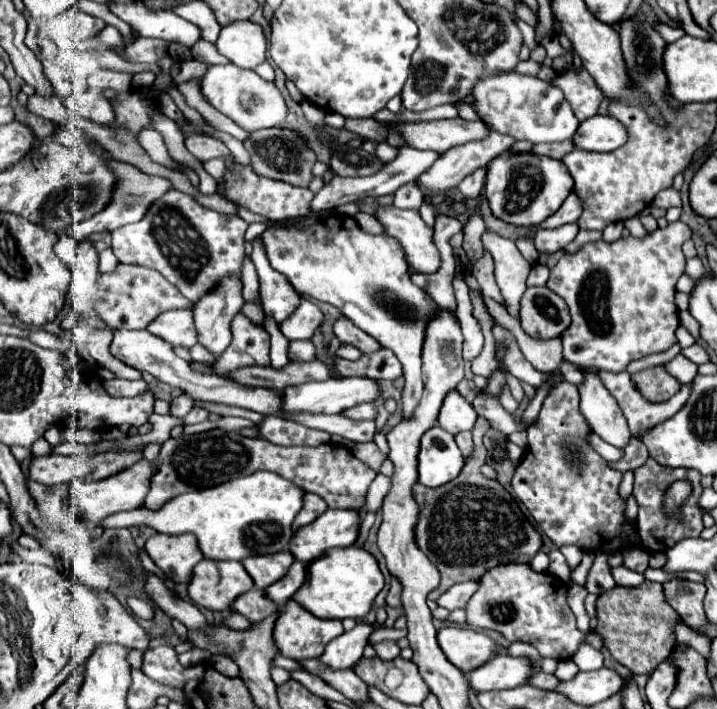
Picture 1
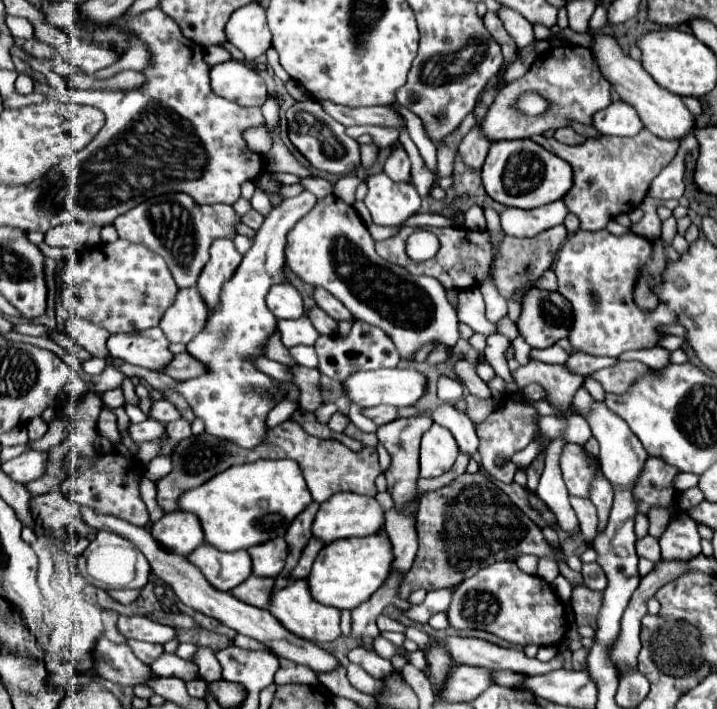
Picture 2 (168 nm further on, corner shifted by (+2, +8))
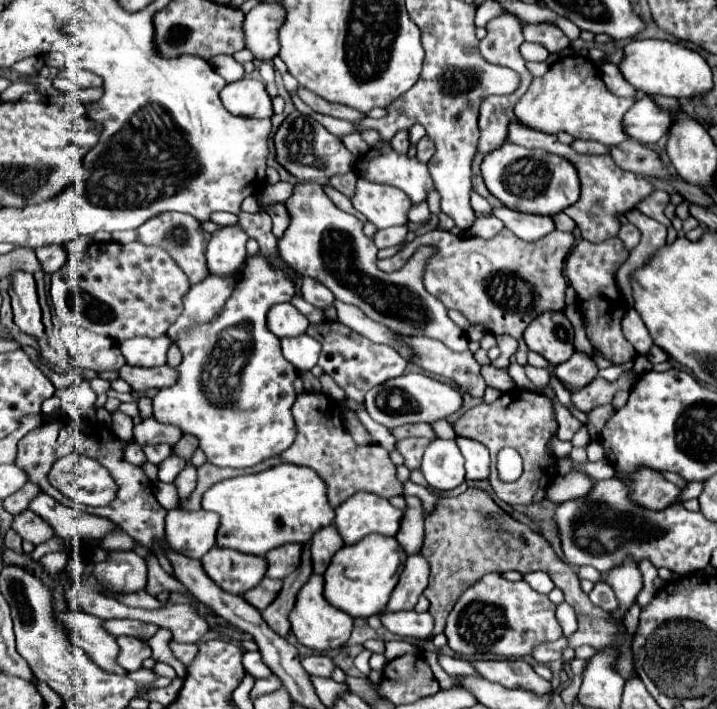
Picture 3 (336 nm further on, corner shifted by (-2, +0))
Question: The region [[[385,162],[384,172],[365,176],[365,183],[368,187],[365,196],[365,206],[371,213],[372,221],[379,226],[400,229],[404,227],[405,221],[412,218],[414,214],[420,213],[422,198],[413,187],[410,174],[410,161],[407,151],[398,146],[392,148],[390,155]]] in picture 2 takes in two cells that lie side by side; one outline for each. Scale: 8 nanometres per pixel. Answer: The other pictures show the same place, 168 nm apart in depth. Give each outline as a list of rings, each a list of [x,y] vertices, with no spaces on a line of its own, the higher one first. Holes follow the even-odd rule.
[[[402,146],[394,147],[388,157],[385,162],[384,173],[395,182],[410,183],[412,177],[407,151]]]
[[[384,172],[365,176],[364,181],[368,187],[364,202],[371,213],[374,224],[400,229],[404,227],[406,220],[412,218],[414,214],[420,213],[419,208],[421,208],[422,198],[419,197],[417,190],[413,187],[413,183],[395,182]]]

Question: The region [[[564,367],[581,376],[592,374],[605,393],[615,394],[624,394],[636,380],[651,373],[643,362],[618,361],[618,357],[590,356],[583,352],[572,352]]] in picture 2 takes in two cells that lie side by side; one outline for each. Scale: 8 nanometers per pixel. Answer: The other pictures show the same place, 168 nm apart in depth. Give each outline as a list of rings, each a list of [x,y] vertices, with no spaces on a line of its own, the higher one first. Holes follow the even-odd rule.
[[[572,352],[564,367],[581,376],[586,374],[593,375],[593,372],[596,372],[596,370],[610,367],[617,361],[618,357],[597,357],[583,352]]]
[[[617,361],[610,367],[596,370],[592,377],[601,383],[605,393],[624,394],[636,380],[650,373],[650,367],[643,362]]]

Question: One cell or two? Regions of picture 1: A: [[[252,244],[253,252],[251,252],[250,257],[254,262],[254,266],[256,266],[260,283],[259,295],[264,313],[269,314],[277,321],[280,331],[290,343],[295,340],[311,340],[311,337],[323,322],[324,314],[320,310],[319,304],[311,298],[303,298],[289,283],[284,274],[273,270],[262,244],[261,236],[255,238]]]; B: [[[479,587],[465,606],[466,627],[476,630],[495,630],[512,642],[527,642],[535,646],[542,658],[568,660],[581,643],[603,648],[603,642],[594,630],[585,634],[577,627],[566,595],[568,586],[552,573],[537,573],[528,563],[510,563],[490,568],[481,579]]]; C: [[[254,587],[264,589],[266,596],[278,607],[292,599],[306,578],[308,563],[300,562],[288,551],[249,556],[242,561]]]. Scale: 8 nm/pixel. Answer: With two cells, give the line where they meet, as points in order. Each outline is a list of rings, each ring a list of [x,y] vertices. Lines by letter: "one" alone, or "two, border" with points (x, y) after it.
A: two, border (303, 298), (296, 309), (279, 325)
B: one
C: two, border (295, 558), (285, 573), (264, 589)

